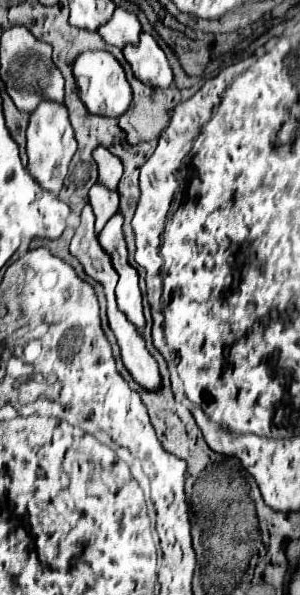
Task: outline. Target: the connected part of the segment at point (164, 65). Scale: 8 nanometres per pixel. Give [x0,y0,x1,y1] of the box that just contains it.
[123,33,173,87]

